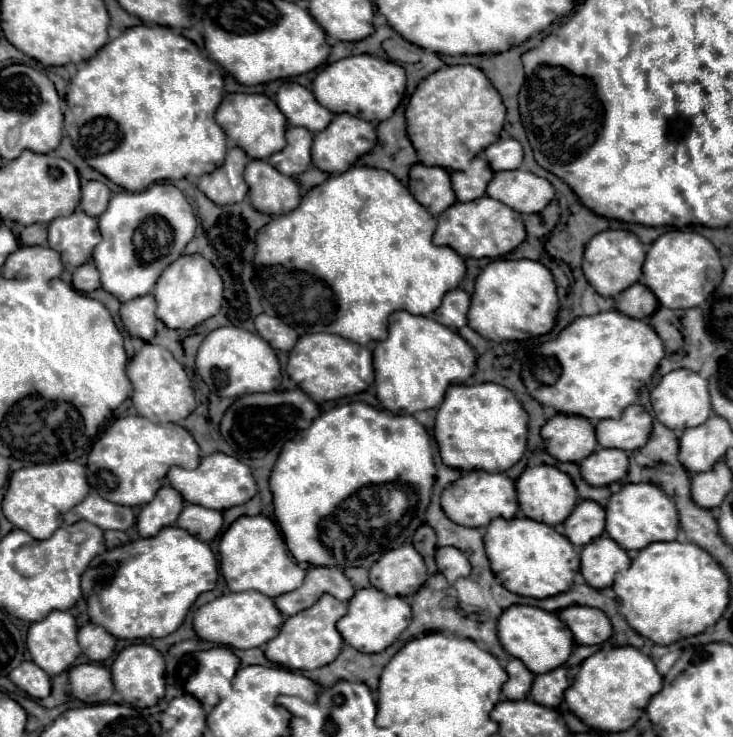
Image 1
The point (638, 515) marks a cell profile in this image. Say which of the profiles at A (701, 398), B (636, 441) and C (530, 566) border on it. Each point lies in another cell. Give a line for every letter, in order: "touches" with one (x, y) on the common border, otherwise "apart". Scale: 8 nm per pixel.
A: apart
B: apart
C: apart

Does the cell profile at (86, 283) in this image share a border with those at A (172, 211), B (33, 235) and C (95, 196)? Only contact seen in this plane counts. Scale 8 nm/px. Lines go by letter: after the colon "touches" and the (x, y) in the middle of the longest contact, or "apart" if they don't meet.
A: touches (98, 272)
B: apart
C: apart

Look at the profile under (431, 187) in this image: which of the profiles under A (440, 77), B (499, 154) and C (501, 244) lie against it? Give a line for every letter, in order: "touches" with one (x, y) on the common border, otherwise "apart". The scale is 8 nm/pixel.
A: touches (434, 165)
B: apart
C: touches (447, 208)

